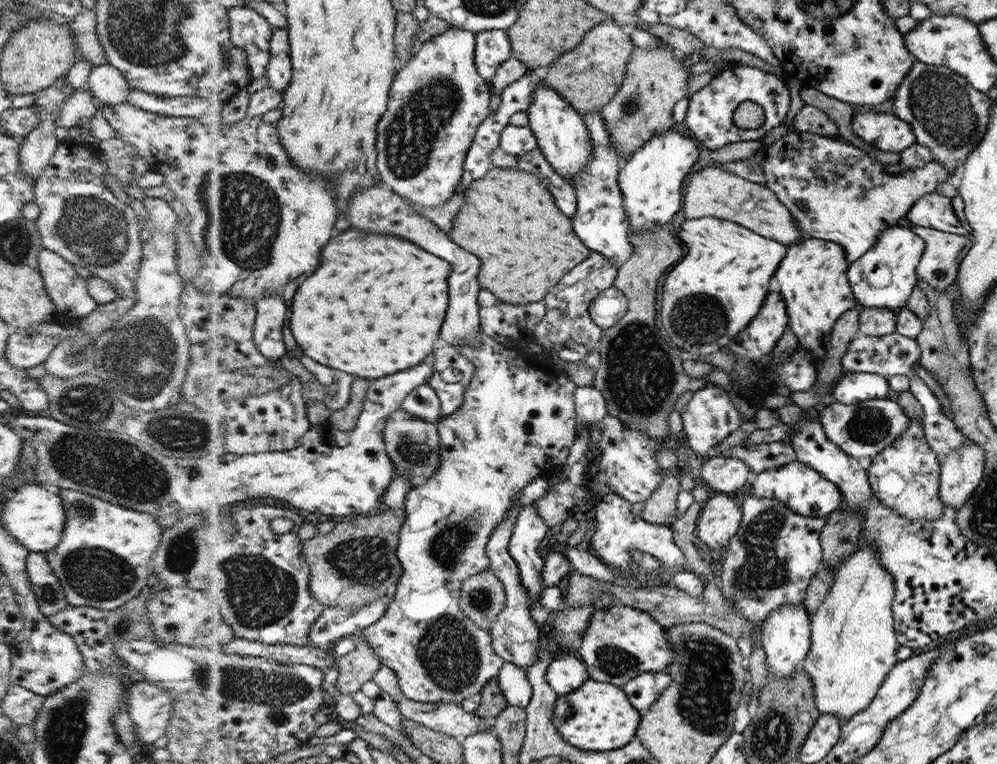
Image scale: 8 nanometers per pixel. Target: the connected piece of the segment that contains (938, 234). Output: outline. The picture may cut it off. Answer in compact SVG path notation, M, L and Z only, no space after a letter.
M914 224L909 229L926 242L925 252L917 266L918 278L936 292L945 293L957 280L958 267L973 245L972 237Z

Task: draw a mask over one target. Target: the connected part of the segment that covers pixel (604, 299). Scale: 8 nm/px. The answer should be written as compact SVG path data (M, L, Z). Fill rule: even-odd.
M612 285L603 290L592 300L589 307L589 314L592 321L602 330L611 328L625 316L628 311L629 300L620 291Z

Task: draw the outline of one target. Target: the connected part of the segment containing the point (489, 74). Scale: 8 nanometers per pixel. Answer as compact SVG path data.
M506 30L476 32L476 66L482 78L490 82L498 67L513 57L513 46Z

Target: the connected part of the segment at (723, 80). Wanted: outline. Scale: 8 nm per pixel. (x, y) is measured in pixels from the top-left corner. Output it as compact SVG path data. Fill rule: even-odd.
M728 64L716 73L715 78L708 85L698 92L694 92L689 99L683 127L690 129L690 133L696 135L696 139L709 150L722 148L732 142L762 140L768 131L784 123L791 105L789 91L789 85L784 83L778 74L774 75L756 67ZM744 100L752 100L752 102L760 104L766 112L768 120L758 130L742 130L730 120L734 110Z

